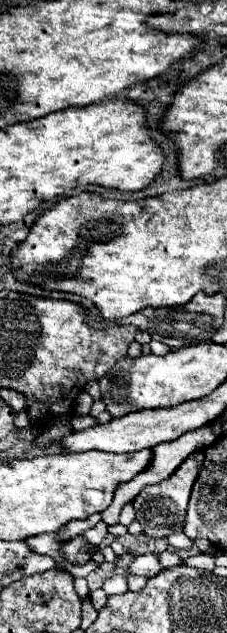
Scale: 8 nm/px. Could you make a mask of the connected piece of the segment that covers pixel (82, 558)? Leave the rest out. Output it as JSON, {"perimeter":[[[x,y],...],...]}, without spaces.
{"perimeter":[[[73,538],[65,544],[65,556],[67,560],[71,562],[77,562],[77,564],[85,564],[91,560],[91,552],[95,550],[95,546],[91,546],[89,542],[85,542],[83,538]]]}

